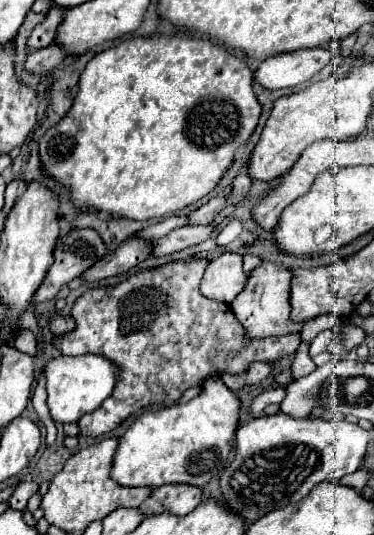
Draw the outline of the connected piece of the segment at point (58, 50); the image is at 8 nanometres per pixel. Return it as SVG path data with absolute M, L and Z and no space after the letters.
M51 43L51 45L47 45L47 47L43 47L43 49L37 49L35 53L31 53L29 57L27 57L27 61L25 61L25 67L29 69L29 71L37 71L37 73L41 73L41 71L51 71L53 67L57 67L61 61L65 61L65 59L69 59L71 55L61 47L61 45L57 45L57 43Z

